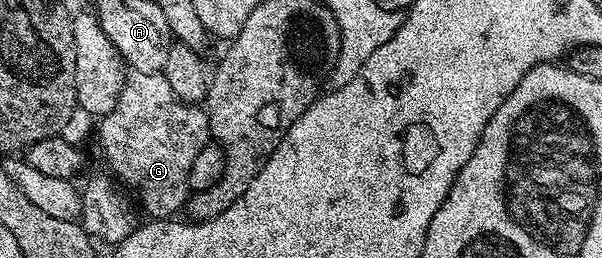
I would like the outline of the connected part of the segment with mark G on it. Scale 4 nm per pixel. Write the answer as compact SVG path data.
M136 72L131 76L120 89L112 111L99 119L100 146L113 171L108 170L140 197L147 217L168 220L185 209L190 197L190 163L210 142L208 111L180 102L163 73Z

